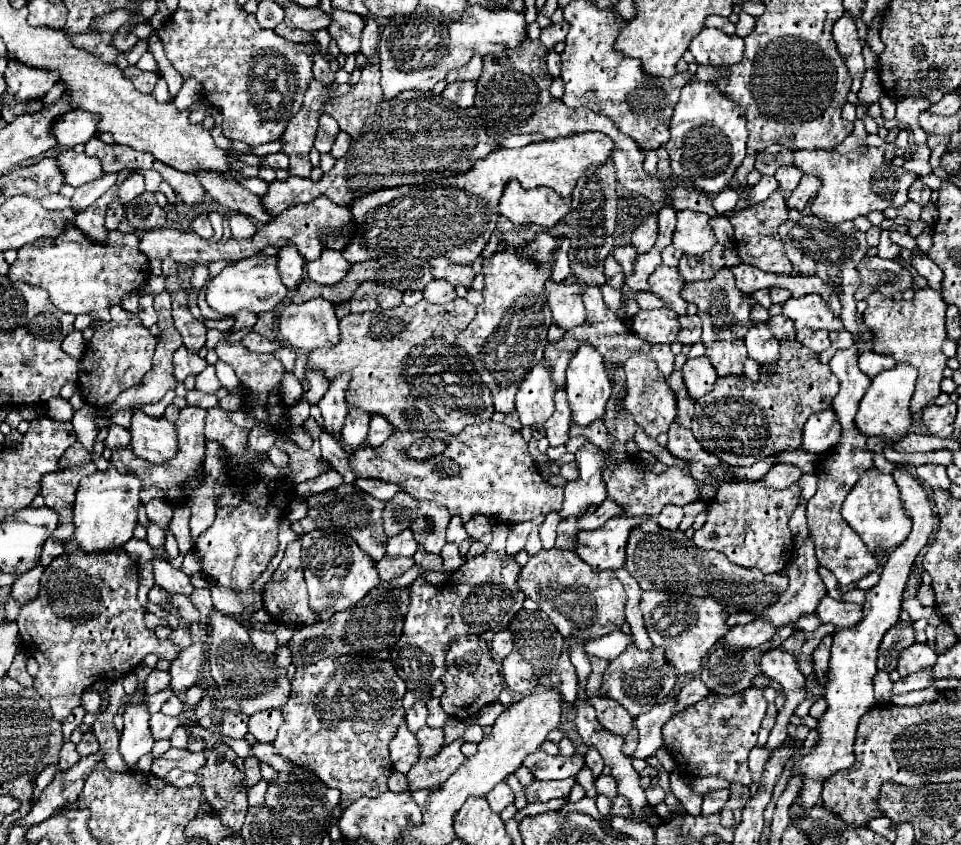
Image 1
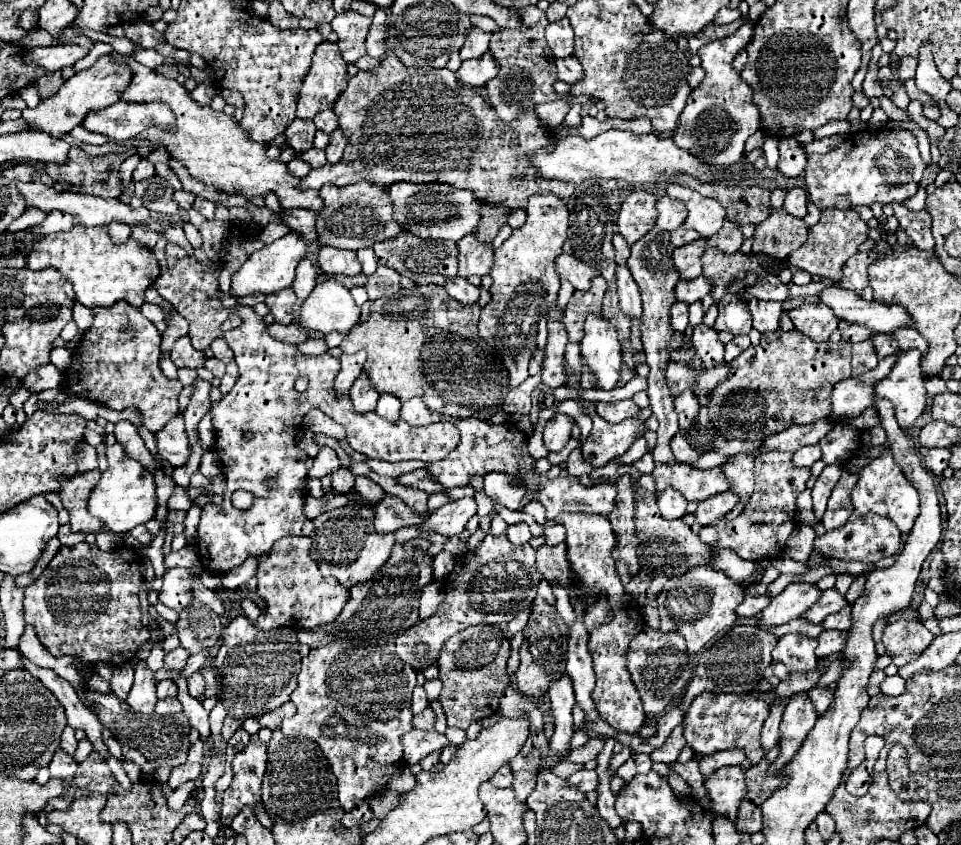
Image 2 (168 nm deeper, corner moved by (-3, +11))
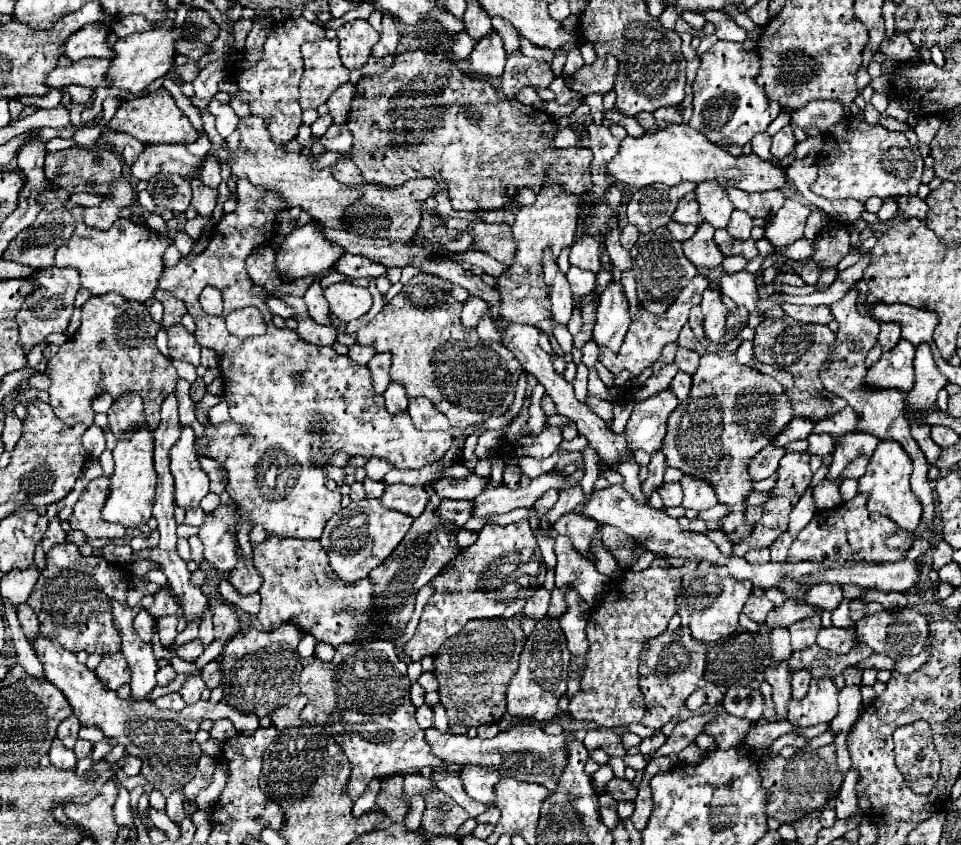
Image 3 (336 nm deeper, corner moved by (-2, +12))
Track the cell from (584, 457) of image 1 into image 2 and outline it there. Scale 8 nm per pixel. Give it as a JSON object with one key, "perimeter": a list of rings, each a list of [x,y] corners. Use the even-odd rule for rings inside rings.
{"perimeter":[[[640,409],[638,417],[626,419],[622,423],[606,423],[602,417],[594,415],[594,427],[590,431],[590,437],[582,445],[584,459],[596,467],[604,467],[608,461],[612,461],[616,455],[624,455],[636,439],[640,439],[650,427],[646,425],[650,417],[650,409]]]}

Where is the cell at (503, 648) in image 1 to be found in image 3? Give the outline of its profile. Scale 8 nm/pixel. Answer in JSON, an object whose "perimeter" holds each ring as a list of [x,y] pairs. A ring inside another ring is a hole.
{"perimeter":[[[537,588],[533,598],[527,600],[527,604],[523,608],[523,618],[533,618],[533,620],[545,618],[547,608],[549,608],[549,598],[551,598],[551,594],[545,588]]]}

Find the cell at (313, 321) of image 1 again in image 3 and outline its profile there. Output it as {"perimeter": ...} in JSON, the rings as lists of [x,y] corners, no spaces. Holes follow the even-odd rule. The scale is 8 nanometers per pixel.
{"perimeter":[[[351,282],[331,284],[323,290],[323,296],[329,302],[331,316],[343,324],[357,320],[371,308],[371,294],[367,288]]]}

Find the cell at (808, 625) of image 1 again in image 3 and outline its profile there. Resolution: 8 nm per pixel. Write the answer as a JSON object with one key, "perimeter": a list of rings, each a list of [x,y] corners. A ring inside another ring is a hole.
{"perimeter":[[[815,584],[805,592],[803,598],[797,598],[797,602],[815,604],[829,612],[833,612],[841,600],[843,600],[843,592],[841,592],[841,586],[837,584]]]}

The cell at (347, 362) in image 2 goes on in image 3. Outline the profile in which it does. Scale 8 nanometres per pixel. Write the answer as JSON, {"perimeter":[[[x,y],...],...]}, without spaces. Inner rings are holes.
{"perimeter":[[[353,344],[351,348],[349,348],[349,358],[355,362],[355,364],[361,364],[361,366],[365,366],[371,358],[373,358],[373,354],[375,354],[375,350],[373,348],[369,348],[369,346],[359,346],[359,344]]]}

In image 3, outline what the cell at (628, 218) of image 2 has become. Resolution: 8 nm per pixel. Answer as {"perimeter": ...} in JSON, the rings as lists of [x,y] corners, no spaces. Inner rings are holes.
{"perimeter":[[[681,182],[677,186],[663,186],[653,184],[637,190],[631,200],[627,202],[627,222],[637,226],[639,234],[647,234],[659,226],[667,226],[671,222],[671,214],[677,202],[687,194],[693,192],[693,182]]]}

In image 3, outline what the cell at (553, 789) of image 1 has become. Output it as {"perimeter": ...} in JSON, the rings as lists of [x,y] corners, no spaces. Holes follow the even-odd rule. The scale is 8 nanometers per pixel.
{"perimeter":[[[613,778],[609,784],[607,784],[607,788],[605,788],[605,792],[609,794],[609,796],[613,796],[615,800],[635,800],[635,796],[637,796],[637,790],[631,786],[631,782],[629,780],[619,780],[619,778]]]}

